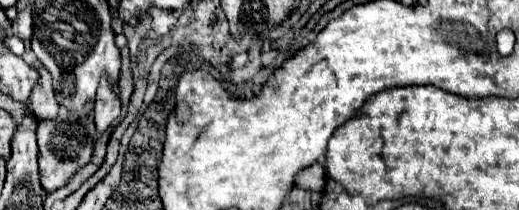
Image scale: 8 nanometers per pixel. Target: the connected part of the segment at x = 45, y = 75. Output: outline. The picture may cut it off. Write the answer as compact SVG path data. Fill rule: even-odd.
M38 65L40 71L40 81L36 85L36 89L32 91L30 97L30 109L34 111L38 121L54 121L58 117L58 101L54 97L54 89L52 89L52 77L46 69L42 69Z

